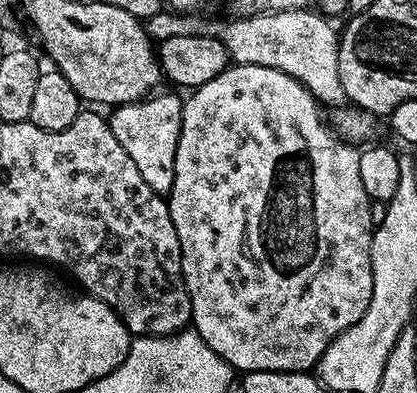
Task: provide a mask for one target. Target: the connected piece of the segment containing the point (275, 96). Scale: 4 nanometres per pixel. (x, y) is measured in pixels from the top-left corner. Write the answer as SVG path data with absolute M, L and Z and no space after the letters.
M232 64L214 76L214 80L206 80L206 84L195 87L189 94L192 95L183 99L182 132L178 136L178 152L174 160L174 184L166 201L170 220L174 222L174 232L178 232L180 263L192 305L191 325L209 348L237 371L269 370L291 374L311 371L332 341L366 312L372 295L373 203L362 188L362 176L358 173L360 150L337 137L329 123L320 119L322 106L315 95L278 68Z

